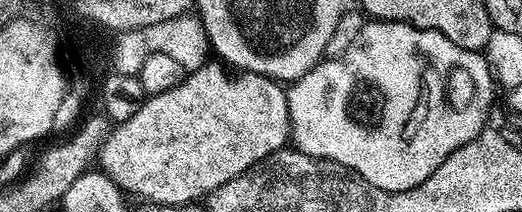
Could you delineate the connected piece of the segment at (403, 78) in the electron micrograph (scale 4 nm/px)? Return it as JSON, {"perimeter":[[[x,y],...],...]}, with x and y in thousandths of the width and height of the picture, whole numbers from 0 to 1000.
{"perimeter":[[[713,94],[699,108],[695,142],[678,179],[678,217],[655,255],[651,283],[630,283],[626,274],[603,302],[579,373],[565,382],[550,420],[552,514],[556,519],[556,575],[559,580],[557,675],[573,712],[607,736],[619,755],[638,755],[701,840],[716,877],[724,877],[739,910],[787,906],[793,877],[816,858],[870,708],[877,708],[893,670],[900,670],[916,627],[925,618],[935,566],[935,505],[943,491],[943,406],[946,410],[946,344],[937,316],[933,278],[920,245],[902,245],[885,217],[870,217],[862,179],[854,179],[845,151],[795,132],[789,113],[772,113],[753,94]]]}

